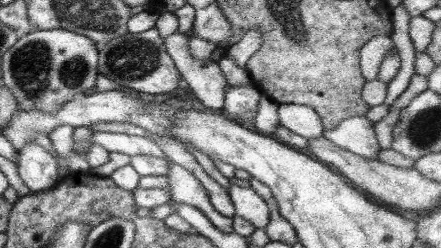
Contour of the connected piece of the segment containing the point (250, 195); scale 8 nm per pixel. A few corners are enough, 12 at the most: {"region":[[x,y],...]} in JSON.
{"region":[[252,188],[228,189],[235,214],[254,228],[266,228],[270,211]]}

